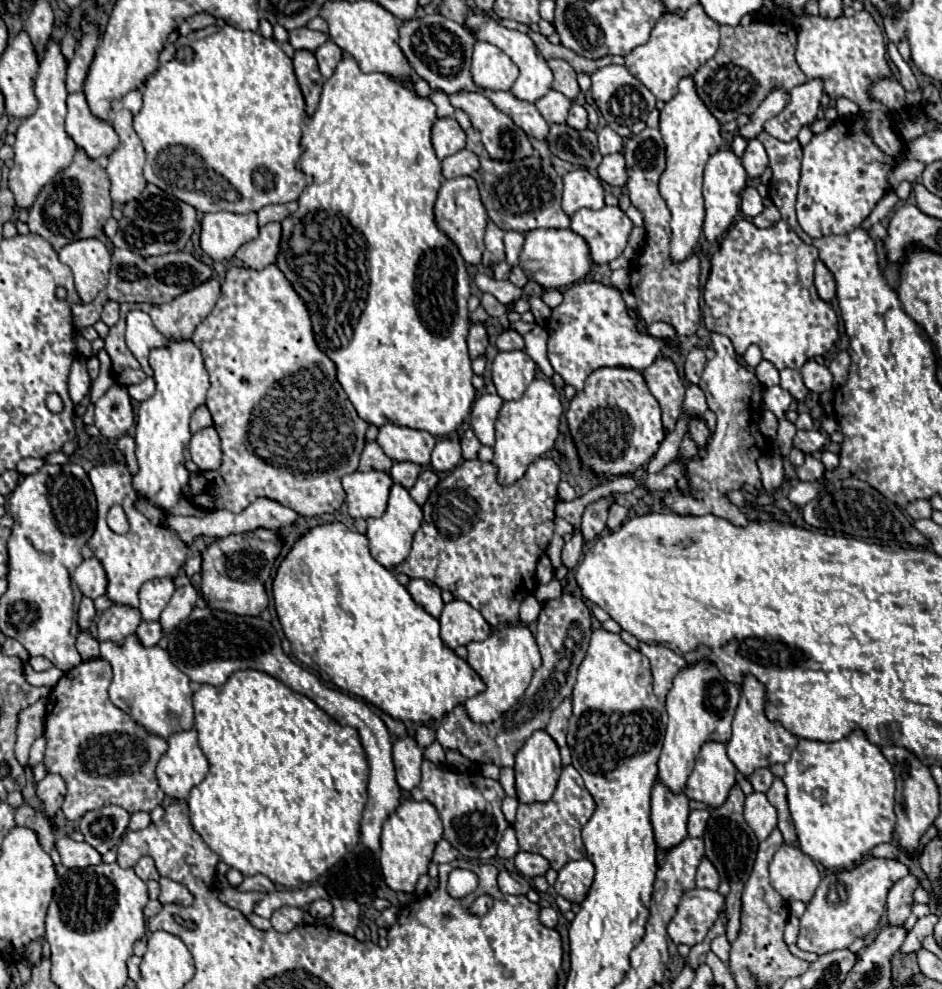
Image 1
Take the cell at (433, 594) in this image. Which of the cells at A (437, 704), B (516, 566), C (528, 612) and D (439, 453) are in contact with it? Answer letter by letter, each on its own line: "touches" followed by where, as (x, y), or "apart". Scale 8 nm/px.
A: touches (420, 605)
B: touches (428, 581)
C: apart
D: apart

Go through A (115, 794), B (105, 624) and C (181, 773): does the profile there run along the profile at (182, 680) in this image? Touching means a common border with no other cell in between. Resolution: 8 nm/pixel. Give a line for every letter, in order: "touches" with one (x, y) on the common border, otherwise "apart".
A: touches (122, 709)
B: touches (116, 643)
C: touches (179, 732)

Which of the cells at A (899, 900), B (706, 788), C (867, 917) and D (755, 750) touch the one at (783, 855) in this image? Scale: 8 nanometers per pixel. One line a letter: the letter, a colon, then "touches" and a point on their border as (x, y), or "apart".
A: apart
B: apart
C: touches (816, 889)
D: apart

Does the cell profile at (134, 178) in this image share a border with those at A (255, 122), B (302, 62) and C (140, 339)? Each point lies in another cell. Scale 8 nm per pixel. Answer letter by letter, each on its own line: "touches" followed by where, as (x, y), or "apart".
A: touches (143, 148)
B: apart
C: apart

